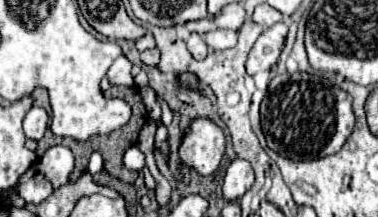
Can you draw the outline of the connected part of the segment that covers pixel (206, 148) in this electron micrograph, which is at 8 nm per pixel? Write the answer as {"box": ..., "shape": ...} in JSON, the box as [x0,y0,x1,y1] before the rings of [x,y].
{"box":[180,119,224,175],"shape":[[[196,119],[180,145],[182,161],[200,175],[212,175],[224,159],[224,133],[210,119]]]}

